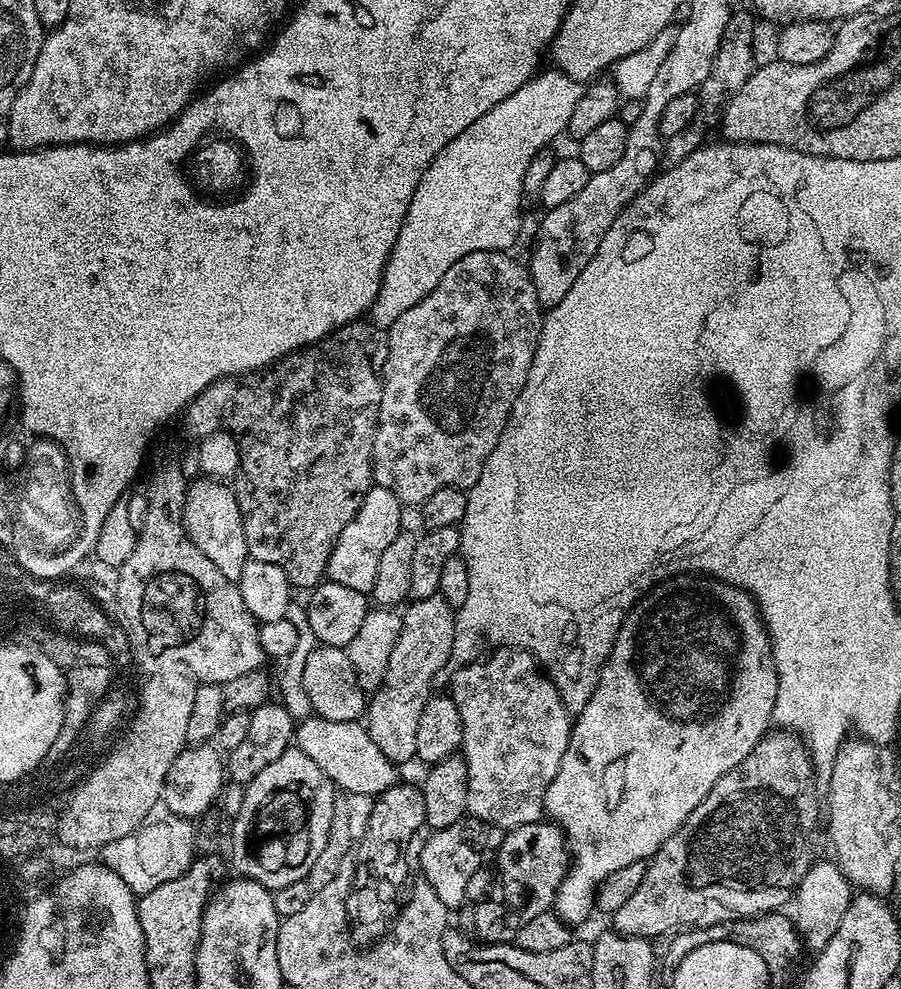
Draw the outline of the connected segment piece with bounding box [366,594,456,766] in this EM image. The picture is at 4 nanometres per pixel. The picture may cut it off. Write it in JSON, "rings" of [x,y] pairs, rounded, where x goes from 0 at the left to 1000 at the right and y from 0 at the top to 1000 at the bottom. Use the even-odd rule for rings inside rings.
{"rings":[[[485,601],[457,607],[447,616],[444,628],[446,641],[442,641],[442,649],[437,649],[433,670],[428,672],[428,686],[424,686],[424,694],[412,701],[406,712],[406,735],[411,746],[415,754],[420,754],[420,758],[424,758],[424,762],[428,762],[428,766],[441,775],[447,775],[462,763],[464,728],[468,716],[481,703],[479,691],[484,683],[493,674],[498,674],[502,666],[506,619]]]}

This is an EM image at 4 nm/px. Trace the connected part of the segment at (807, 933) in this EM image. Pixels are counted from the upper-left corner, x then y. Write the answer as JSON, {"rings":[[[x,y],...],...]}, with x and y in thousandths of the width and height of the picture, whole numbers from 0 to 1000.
{"rings":[[[922,869],[898,873],[895,884],[872,915],[878,937],[892,949],[895,958],[909,961],[921,952],[921,948],[926,948],[926,940],[930,940],[930,932],[935,932],[935,924],[939,924],[947,905],[948,900],[941,889]]]}

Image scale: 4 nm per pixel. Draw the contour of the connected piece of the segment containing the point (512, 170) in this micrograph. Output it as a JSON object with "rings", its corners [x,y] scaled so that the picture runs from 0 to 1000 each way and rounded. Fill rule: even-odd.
{"rings":[[[600,72],[578,89],[570,91],[566,99],[557,99],[553,107],[513,131],[513,135],[501,142],[477,164],[464,184],[464,192],[459,192],[446,233],[426,270],[424,289],[411,312],[412,327],[418,332],[428,334],[443,320],[451,317],[455,309],[464,309],[464,305],[468,305],[468,301],[473,301],[473,297],[477,297],[482,289],[491,285],[491,277],[495,277],[504,265],[517,261],[517,257],[567,252],[577,235],[577,197],[584,168],[588,168],[595,155],[609,149],[604,138],[627,137],[633,115],[637,115],[637,107],[642,107],[642,99],[646,96],[645,82],[633,79],[627,73],[612,72]]]}

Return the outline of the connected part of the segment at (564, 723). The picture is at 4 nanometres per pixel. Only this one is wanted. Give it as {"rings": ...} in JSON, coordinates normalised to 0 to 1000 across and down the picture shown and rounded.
{"rings":[[[563,653],[547,659],[550,659],[547,663],[538,662],[529,670],[518,671],[515,675],[506,675],[506,685],[502,688],[499,703],[503,710],[507,712],[513,728],[513,763],[517,770],[517,779],[519,780],[518,824],[523,828],[535,830],[536,833],[547,833],[563,839],[574,837],[580,833],[593,833],[600,828],[604,804],[610,795],[610,791],[615,791],[615,783],[619,783],[619,779],[624,775],[624,762],[628,762],[630,757],[630,747],[635,745],[636,729],[633,727],[633,721],[627,716],[624,706],[615,694],[615,690],[609,686],[607,679],[595,670],[595,666],[592,663],[586,659],[569,657]]]}

